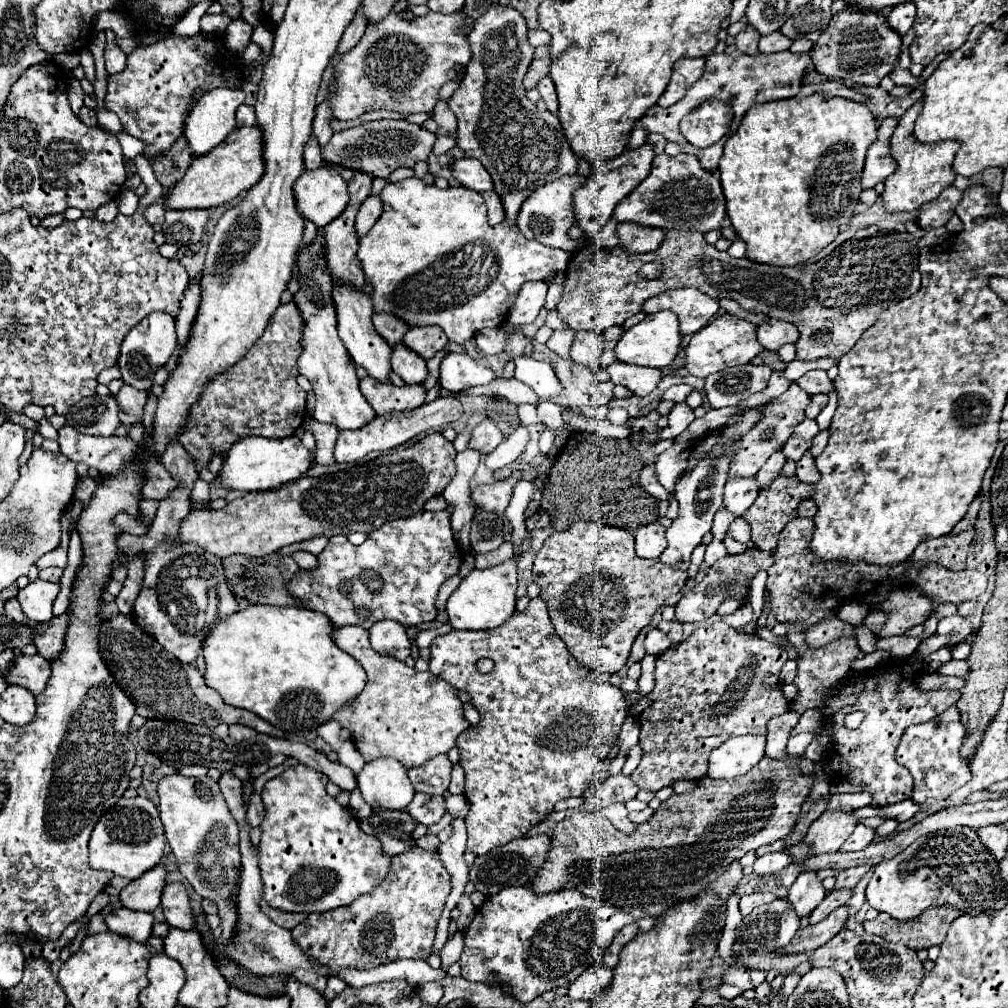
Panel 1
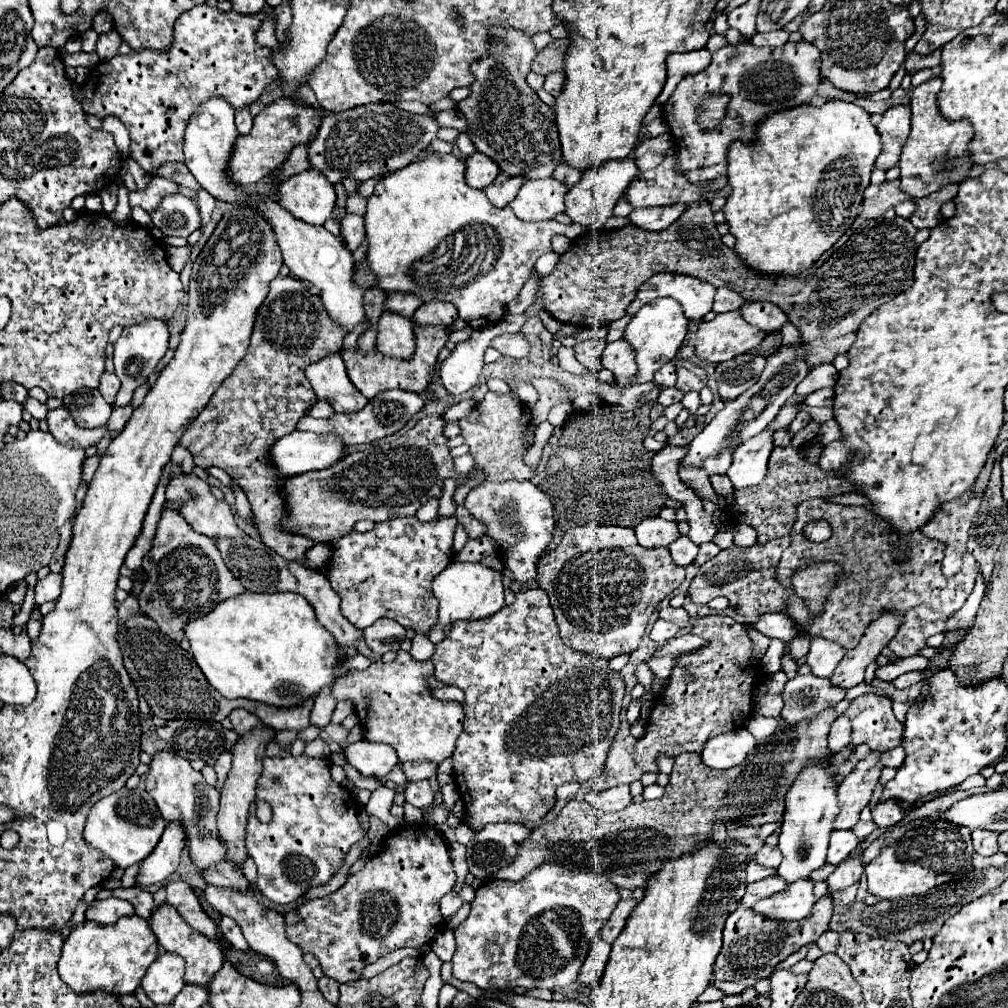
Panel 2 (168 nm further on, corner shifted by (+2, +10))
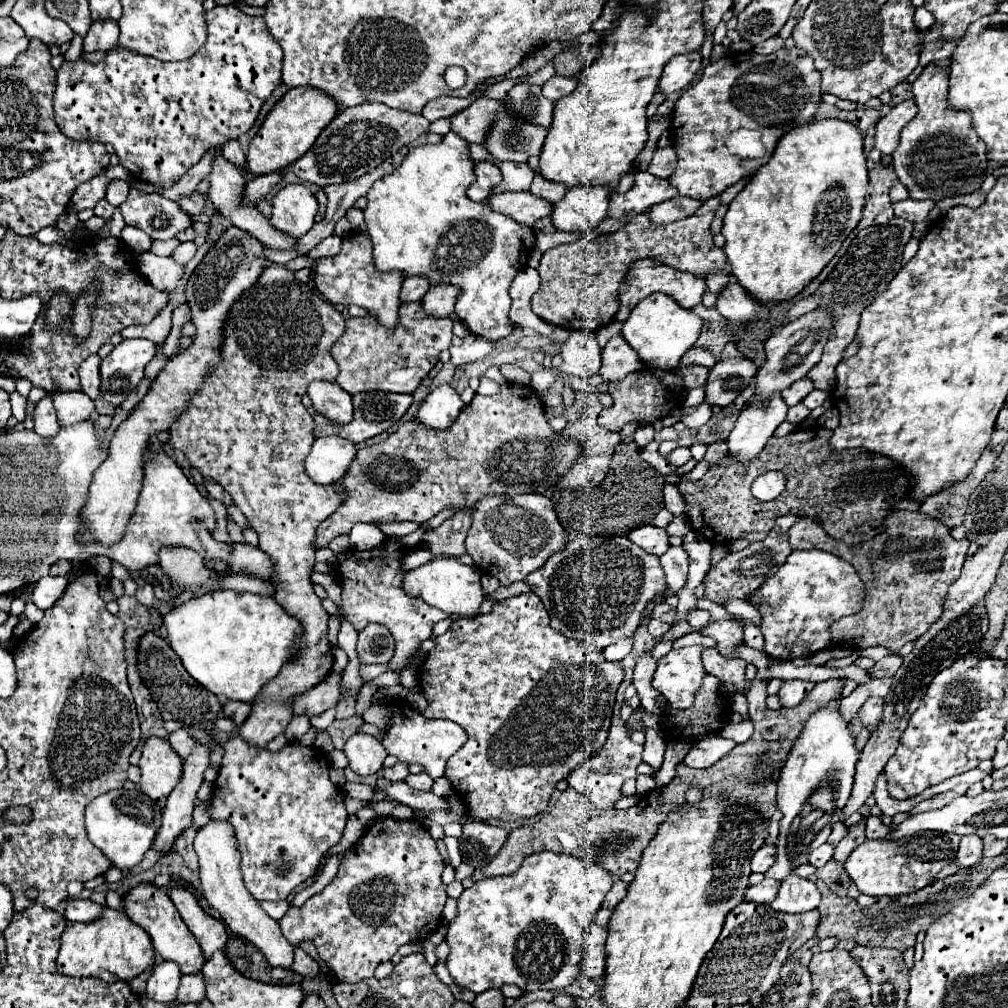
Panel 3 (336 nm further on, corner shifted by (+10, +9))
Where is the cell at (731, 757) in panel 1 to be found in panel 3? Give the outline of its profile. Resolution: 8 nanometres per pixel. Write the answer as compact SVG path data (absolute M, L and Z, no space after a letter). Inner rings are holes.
M716 734L706 736L706 738L700 738L698 742L694 742L692 750L684 756L682 762L690 768L710 768L720 758L724 758L724 754L728 754L734 746L736 746L736 742L720 738Z

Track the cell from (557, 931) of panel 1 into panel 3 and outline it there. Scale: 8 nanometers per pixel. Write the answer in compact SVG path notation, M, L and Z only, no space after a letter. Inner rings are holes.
M536 852L536 854L530 854L522 862L522 866L518 868L516 874L494 876L494 878L486 878L486 880L476 882L472 888L466 888L460 894L460 898L458 898L458 916L456 916L454 922L450 922L450 928L448 928L446 942L450 944L450 956L448 956L446 968L448 968L450 976L454 978L454 982L458 986L468 988L474 994L486 992L490 988L502 988L504 984L516 984L524 992L532 992L532 990L556 990L558 992L558 990L566 988L568 984L572 984L576 980L576 976L582 970L582 960L584 960L584 954L586 954L586 928L594 920L596 912L600 910L602 898L612 888L612 882L614 882L612 874L608 870L604 870L602 866L592 864L592 862L582 862L580 858L574 858L570 854L560 854L560 852Z

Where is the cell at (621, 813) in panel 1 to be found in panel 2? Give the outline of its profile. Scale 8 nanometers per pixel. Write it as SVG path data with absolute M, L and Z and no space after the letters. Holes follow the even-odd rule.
M622 785L622 787L590 793L586 795L586 801L600 811L618 811L618 809L628 807L632 803L632 797L628 791L628 785Z

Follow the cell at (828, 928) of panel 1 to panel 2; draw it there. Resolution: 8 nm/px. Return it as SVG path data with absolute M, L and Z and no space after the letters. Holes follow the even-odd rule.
M824 895L816 901L810 915L802 921L790 921L790 925L778 925L778 921L770 921L768 917L758 917L752 909L738 907L724 925L724 945L714 963L714 985L724 993L742 993L746 987L754 987L754 983L762 977L770 977L772 969L786 959L790 953L798 951L804 945L816 943L818 937L828 931L828 923L832 917L834 901Z

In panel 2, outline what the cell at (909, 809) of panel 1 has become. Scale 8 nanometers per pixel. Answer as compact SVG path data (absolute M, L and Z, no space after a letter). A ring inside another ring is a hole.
M886 799L872 807L872 819L878 827L892 827L904 815L906 815L906 811L900 807L900 803L896 799Z

